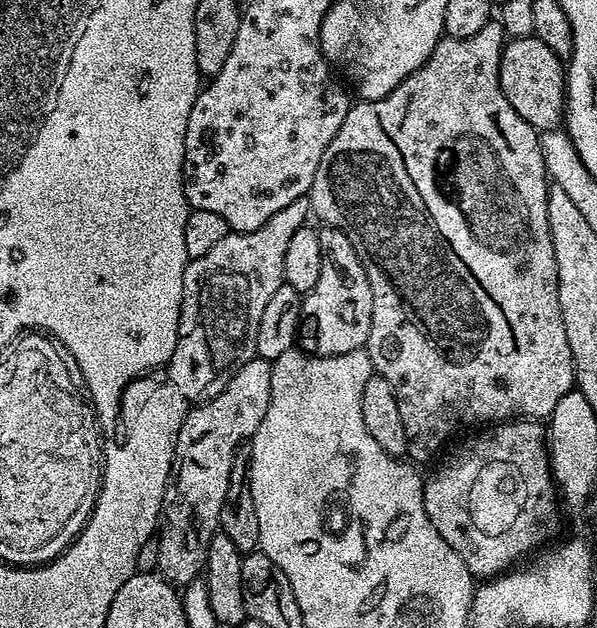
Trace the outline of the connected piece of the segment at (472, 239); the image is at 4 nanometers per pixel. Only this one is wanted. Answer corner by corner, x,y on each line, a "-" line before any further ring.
489,21
474,33
474,37
465,39
449,39
442,37
430,53
430,57
414,73
410,73
395,87
384,99
369,99
367,101
356,101
351,104
346,113
346,121
338,129
334,141
322,153
322,161
314,173
312,189
306,198
313,208
320,207
320,223
329,227
337,227
350,237
350,245
358,253
358,261
362,261
362,269
366,269
366,277
370,281
370,293
374,297
374,313
370,321
370,337
366,344
366,350
372,370
375,374
382,376
394,389
394,397
398,401
398,414
402,416
402,429
406,429
406,441
408,442
407,458
413,464
421,465
427,459
432,459
436,455
436,450
455,433
459,427
472,427
475,423
480,425
495,425
513,419
535,419
537,421
547,420
554,413
554,405
566,397
568,391
573,390
576,381
576,370
574,361
570,353
570,341
566,341
566,329
562,325
562,309
558,305
558,265
556,264
556,254
554,253
554,241
550,237
550,217
546,213
548,204
548,189
550,178
546,165
543,163
542,149
540,148
540,136
535,127
531,127
518,113
514,113
514,105
506,101
506,93
502,93
500,84
500,52
504,49
506,36
499,21

